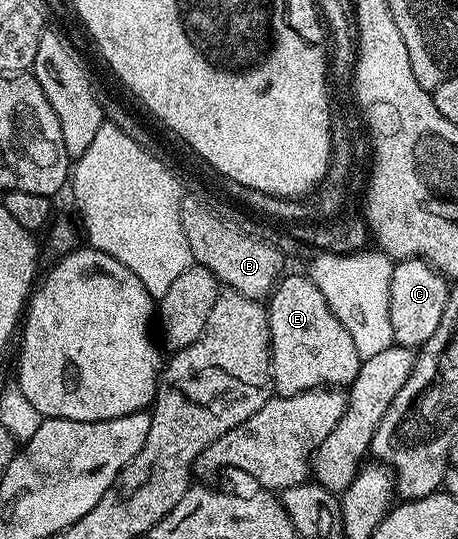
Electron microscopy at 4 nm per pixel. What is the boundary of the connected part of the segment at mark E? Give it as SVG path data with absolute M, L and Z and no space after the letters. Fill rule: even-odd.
M308 275L287 276L274 287L267 300L269 375L272 391L277 396L294 396L300 392L309 392L312 388L352 384L359 374L362 359L359 350L355 350L355 341L351 339L351 334L347 334L347 326L343 326L343 322L339 322L339 318L335 318L331 306L327 306L327 298L323 298L323 294L319 294L319 286L315 286Z

